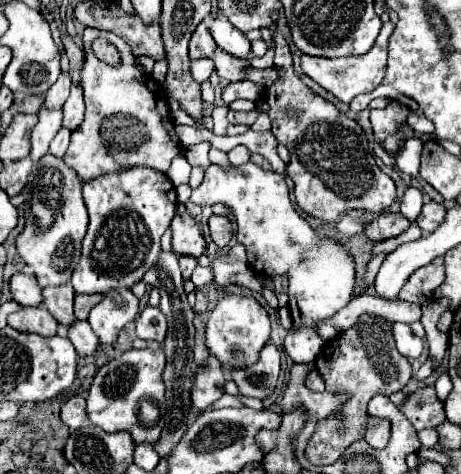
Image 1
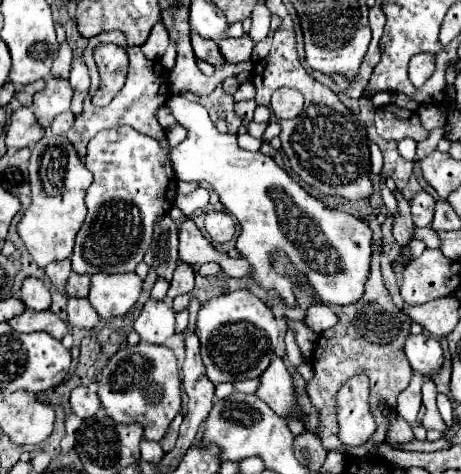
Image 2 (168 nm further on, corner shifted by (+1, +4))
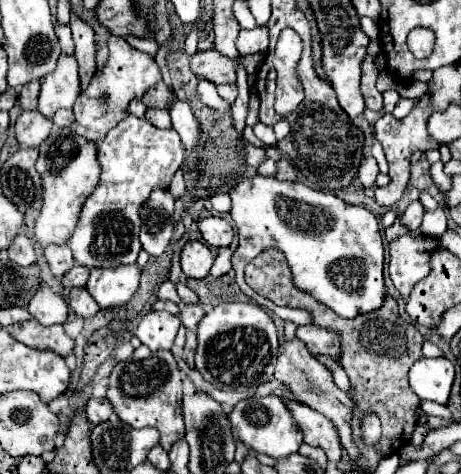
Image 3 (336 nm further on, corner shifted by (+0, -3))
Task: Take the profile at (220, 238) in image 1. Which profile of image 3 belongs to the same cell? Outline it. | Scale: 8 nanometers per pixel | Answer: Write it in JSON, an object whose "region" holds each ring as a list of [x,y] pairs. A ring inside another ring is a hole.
{"region":[[[207,216],[199,220],[199,232],[203,234],[205,242],[215,248],[225,248],[233,240],[233,228],[225,218]]]}

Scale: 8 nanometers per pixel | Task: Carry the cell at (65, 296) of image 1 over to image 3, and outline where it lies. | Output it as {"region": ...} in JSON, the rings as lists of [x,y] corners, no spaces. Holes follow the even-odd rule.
{"region":[[[49,246],[45,248],[45,260],[49,264],[49,270],[53,276],[61,278],[65,276],[73,266],[75,266],[75,260],[73,260],[73,254],[69,252],[69,248],[59,248],[59,246]]]}

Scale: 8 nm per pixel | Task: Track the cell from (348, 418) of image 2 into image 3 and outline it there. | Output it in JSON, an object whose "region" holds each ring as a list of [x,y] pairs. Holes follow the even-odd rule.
{"region":[[[373,412],[361,418],[361,434],[365,444],[377,444],[377,440],[381,438],[381,422]]]}

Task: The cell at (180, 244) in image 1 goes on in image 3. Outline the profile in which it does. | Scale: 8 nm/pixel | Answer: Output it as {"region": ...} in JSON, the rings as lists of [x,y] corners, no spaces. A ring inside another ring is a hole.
{"region":[[[189,240],[181,250],[181,268],[189,278],[205,278],[213,262],[213,252],[199,240]]]}

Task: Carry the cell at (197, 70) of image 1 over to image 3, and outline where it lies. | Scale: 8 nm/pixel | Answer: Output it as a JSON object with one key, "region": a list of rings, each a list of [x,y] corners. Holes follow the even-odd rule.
{"region":[[[199,78],[197,90],[199,90],[201,102],[205,102],[207,106],[213,108],[222,116],[231,114],[231,105],[217,94],[217,86],[213,82],[209,82],[205,78]]]}

